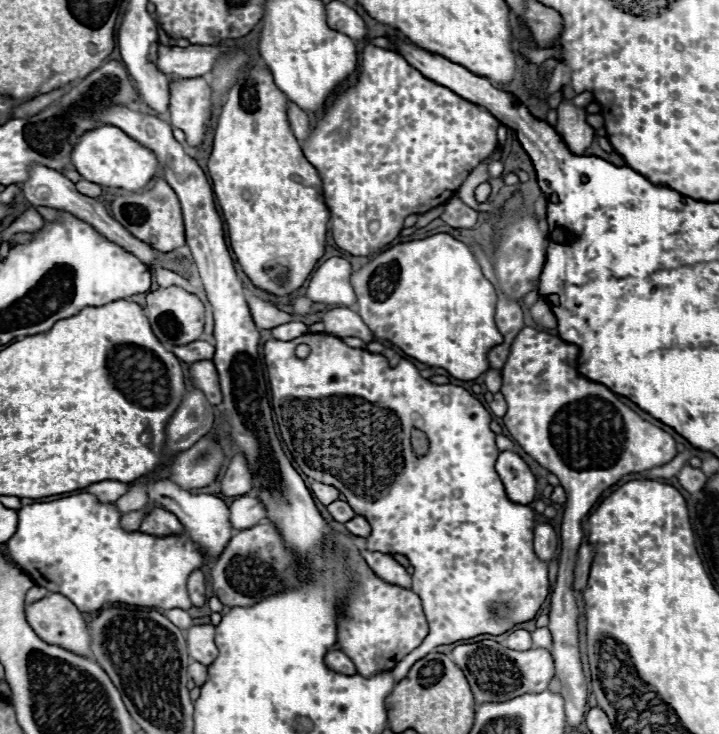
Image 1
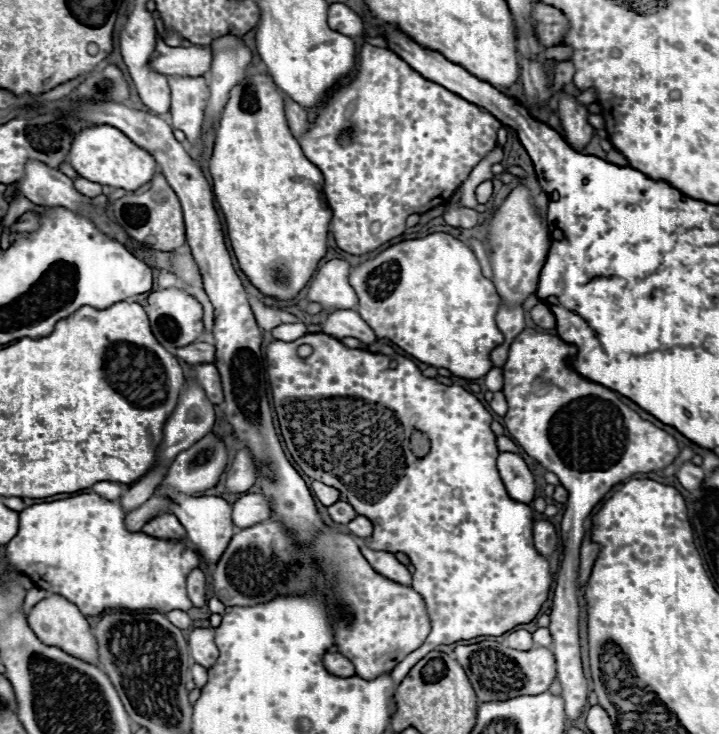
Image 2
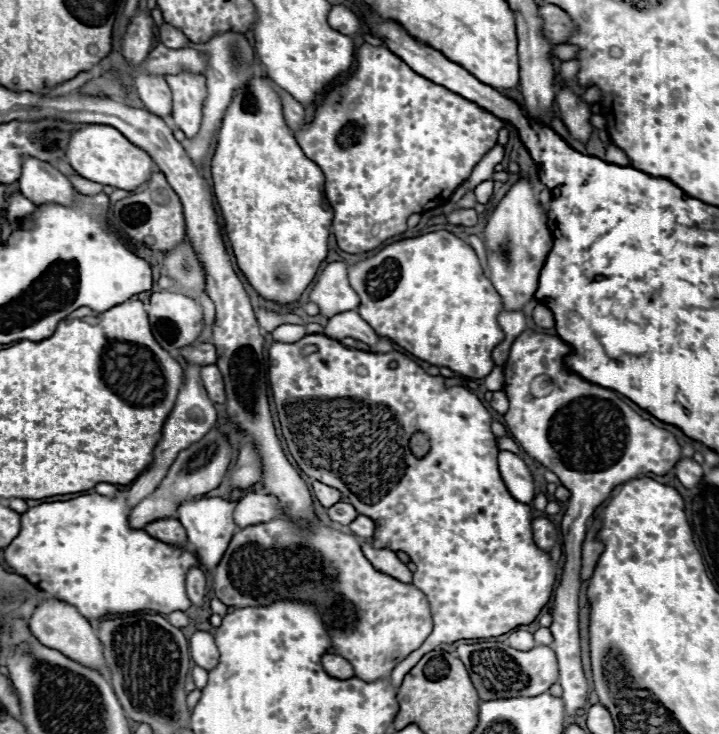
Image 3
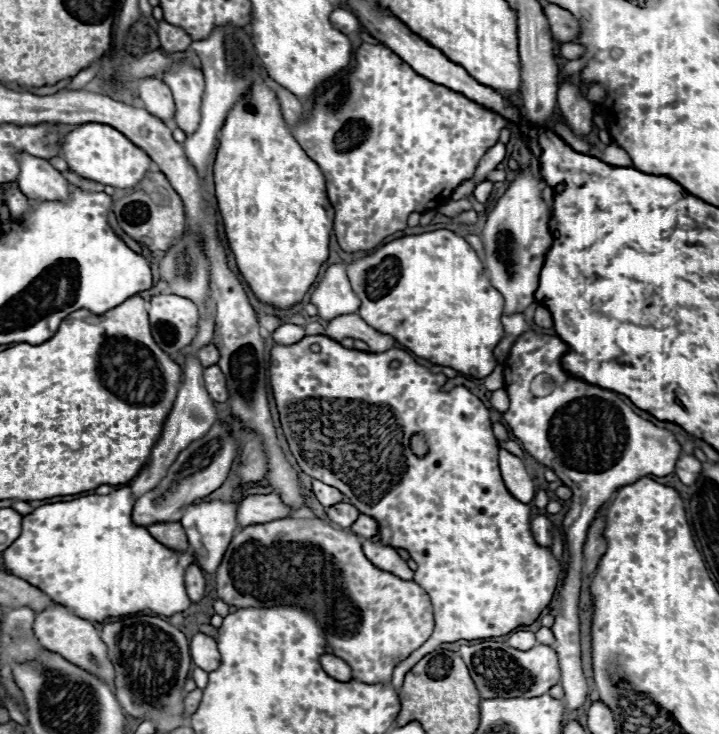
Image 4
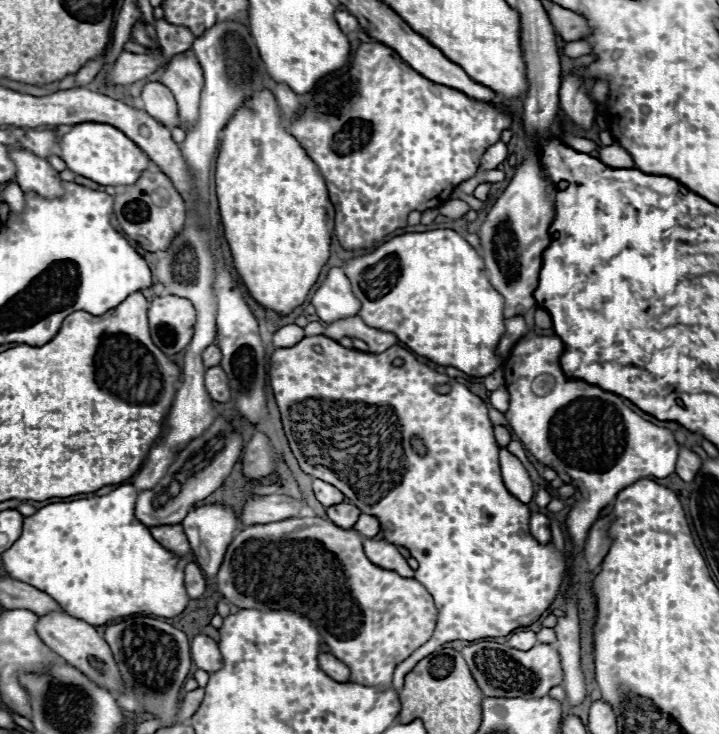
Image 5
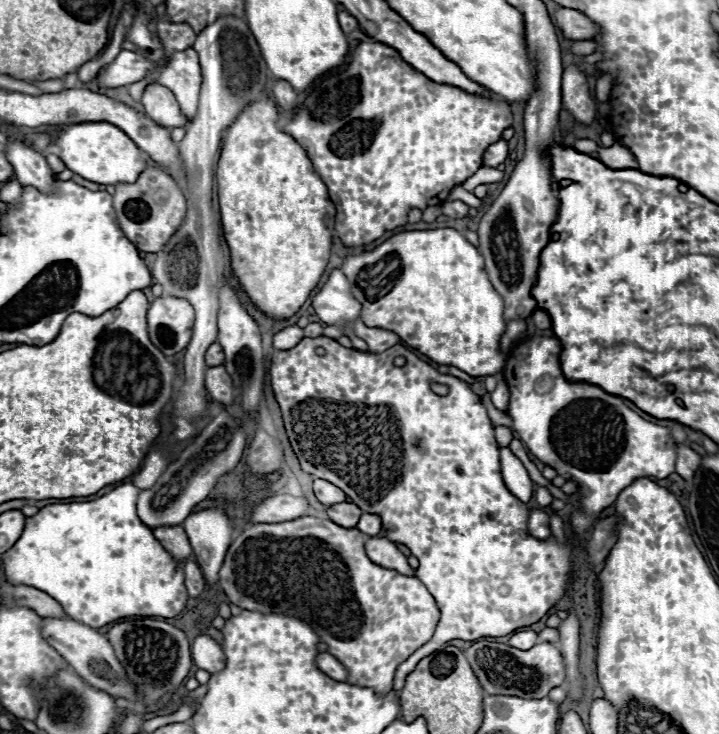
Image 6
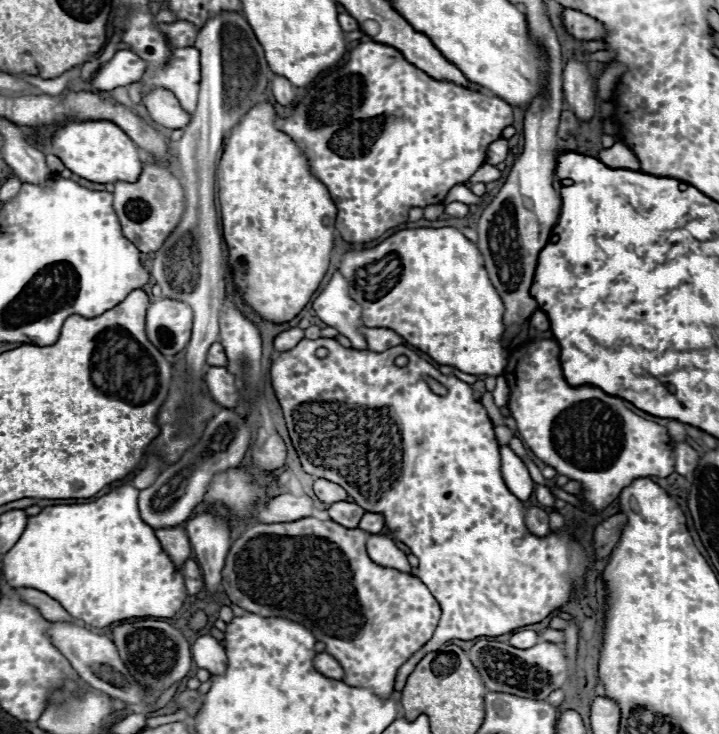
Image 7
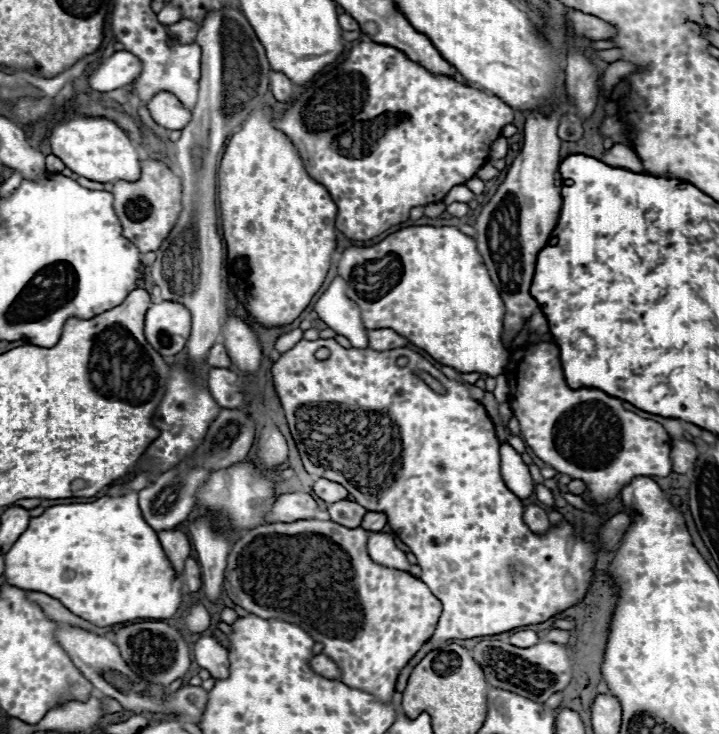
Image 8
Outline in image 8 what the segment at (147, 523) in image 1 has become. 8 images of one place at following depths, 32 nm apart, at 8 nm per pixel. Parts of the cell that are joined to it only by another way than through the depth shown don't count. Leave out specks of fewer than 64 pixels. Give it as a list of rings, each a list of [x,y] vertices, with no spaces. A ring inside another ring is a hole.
[[[162,530],[162,532],[158,532],[158,538],[160,538],[162,548],[168,554],[174,570],[178,574],[182,574],[184,560],[190,556],[190,542],[188,542],[186,534],[180,530]]]

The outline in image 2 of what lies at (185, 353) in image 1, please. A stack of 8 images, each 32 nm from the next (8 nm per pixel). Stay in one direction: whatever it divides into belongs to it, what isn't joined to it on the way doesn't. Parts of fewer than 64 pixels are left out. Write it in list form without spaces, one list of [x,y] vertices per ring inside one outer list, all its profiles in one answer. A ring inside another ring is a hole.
[[[192,342],[190,346],[182,346],[180,350],[176,350],[176,356],[186,360],[188,364],[214,362],[214,346],[208,342]]]

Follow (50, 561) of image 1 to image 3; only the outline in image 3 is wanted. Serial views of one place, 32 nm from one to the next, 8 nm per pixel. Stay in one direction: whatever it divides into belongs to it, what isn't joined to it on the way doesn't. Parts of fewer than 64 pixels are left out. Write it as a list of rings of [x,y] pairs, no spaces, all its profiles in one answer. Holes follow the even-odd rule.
[[[124,492],[114,498],[84,494],[72,500],[38,504],[22,514],[20,524],[20,534],[4,550],[6,564],[12,568],[12,572],[24,576],[36,588],[76,606],[78,612],[88,620],[136,610],[170,614],[174,610],[188,610],[192,606],[186,596],[184,580],[186,572],[192,566],[198,566],[196,554],[186,548],[160,542],[148,536],[144,530],[128,528],[128,514],[124,514]]]

